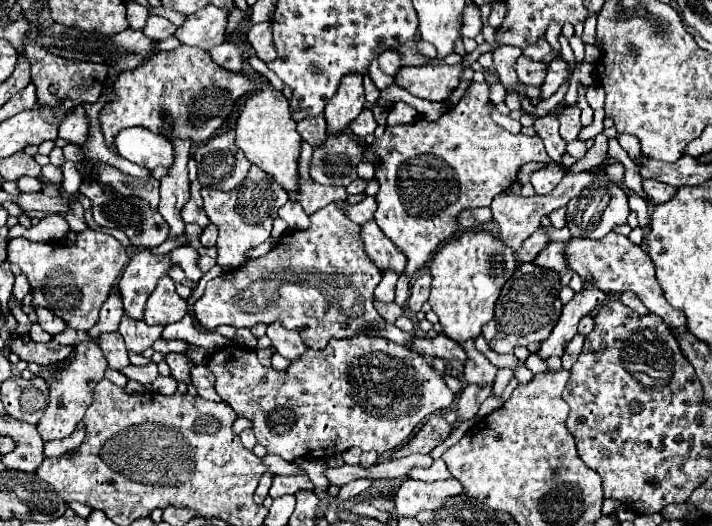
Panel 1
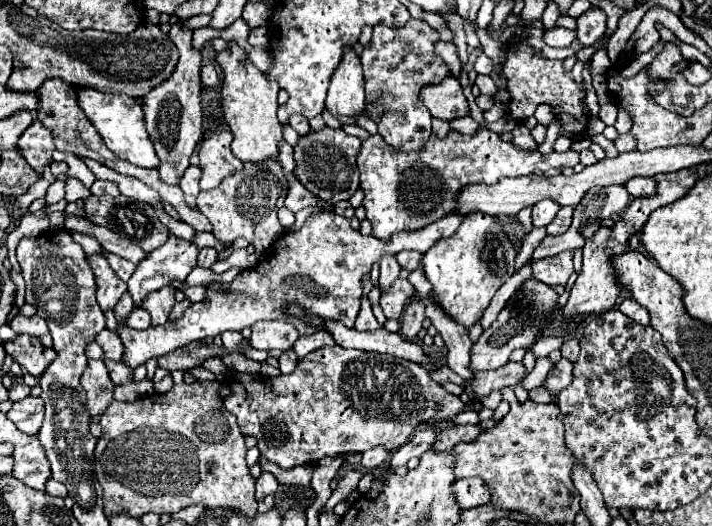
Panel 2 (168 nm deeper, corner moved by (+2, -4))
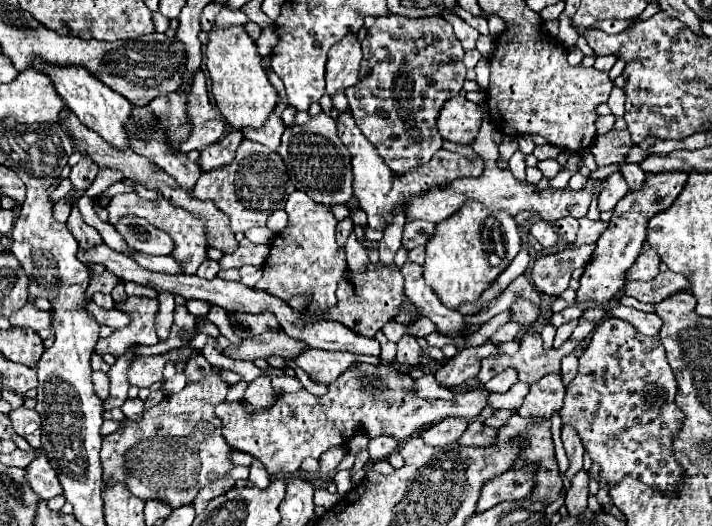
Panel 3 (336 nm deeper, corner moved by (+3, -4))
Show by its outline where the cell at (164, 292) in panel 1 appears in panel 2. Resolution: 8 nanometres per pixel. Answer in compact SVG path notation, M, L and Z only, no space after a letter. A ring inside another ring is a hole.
M135 307L135 309L127 315L125 323L127 323L127 327L131 327L131 329L147 329L147 327L151 327L151 317L149 317L149 313L147 313L145 309Z

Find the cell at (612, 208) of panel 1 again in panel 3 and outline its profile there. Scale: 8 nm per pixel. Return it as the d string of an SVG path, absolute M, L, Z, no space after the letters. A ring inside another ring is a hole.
M612 173L606 179L602 193L598 195L598 211L612 211L616 203L628 193L628 185L620 173Z

